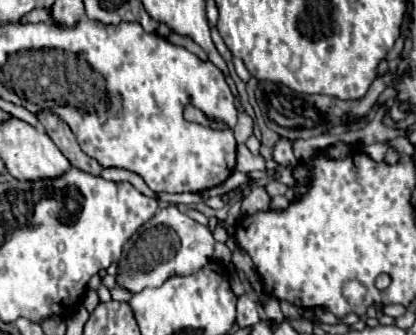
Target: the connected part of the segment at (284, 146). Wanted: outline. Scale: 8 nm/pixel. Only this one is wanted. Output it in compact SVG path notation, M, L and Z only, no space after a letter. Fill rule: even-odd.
M279 139L279 143L275 145L275 161L279 165L285 165L285 167L295 167L297 165L297 159L293 155L293 141L289 139Z

